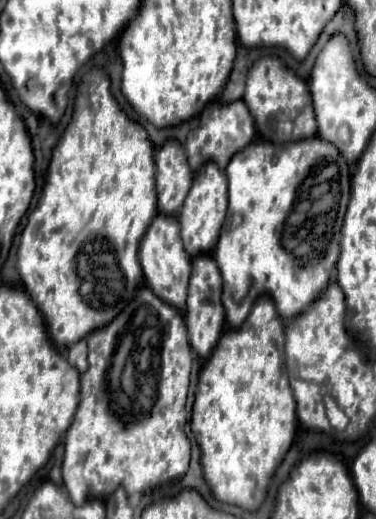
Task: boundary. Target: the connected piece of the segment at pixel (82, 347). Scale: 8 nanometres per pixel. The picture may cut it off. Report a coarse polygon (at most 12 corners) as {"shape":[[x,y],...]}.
{"shape":[[87,341],[73,343],[67,359],[83,373],[87,369]]}

